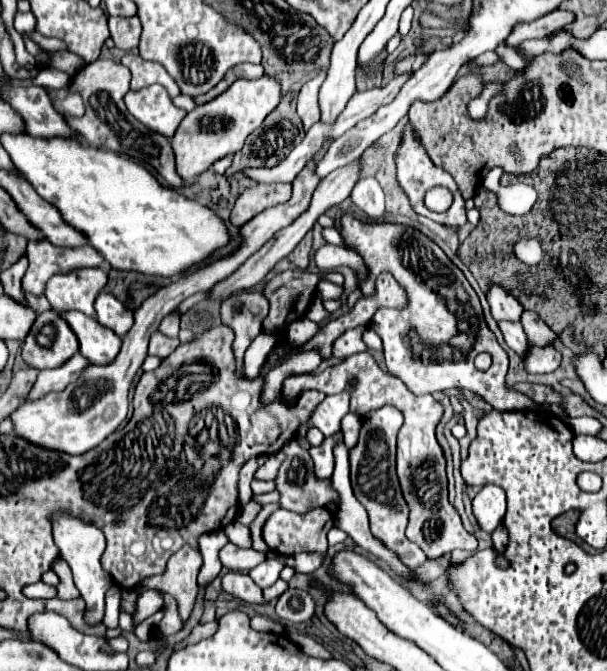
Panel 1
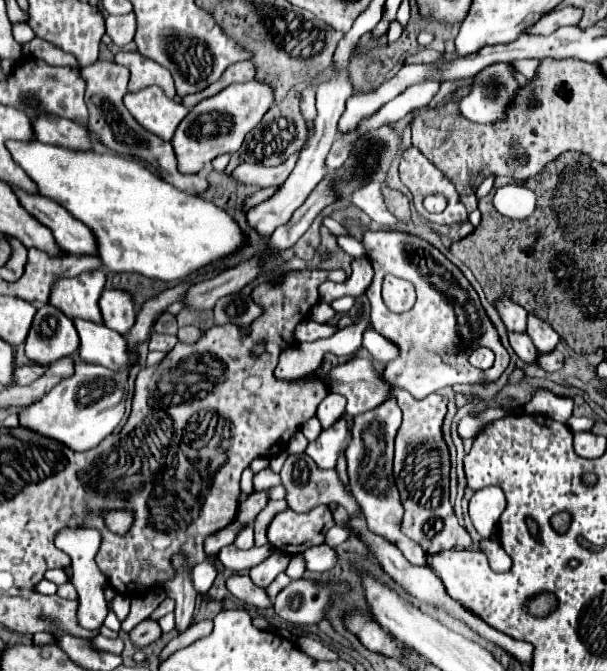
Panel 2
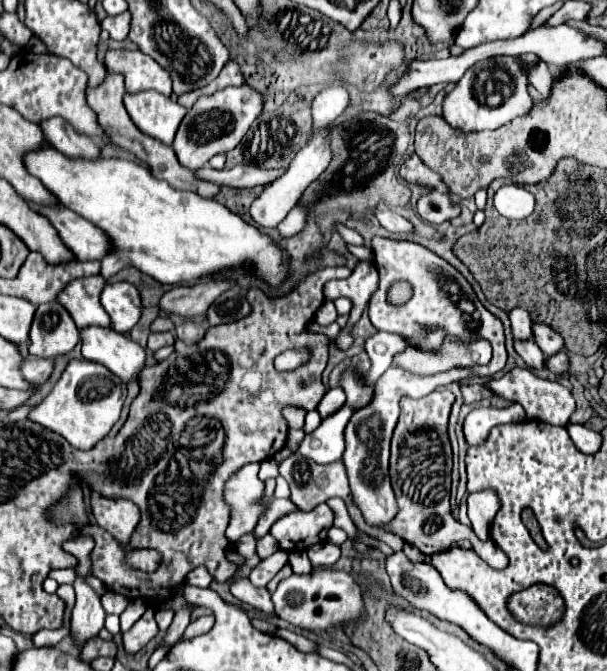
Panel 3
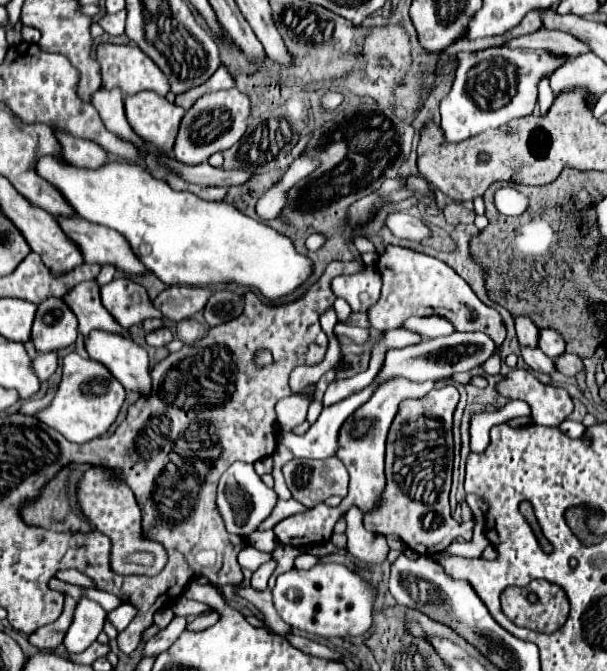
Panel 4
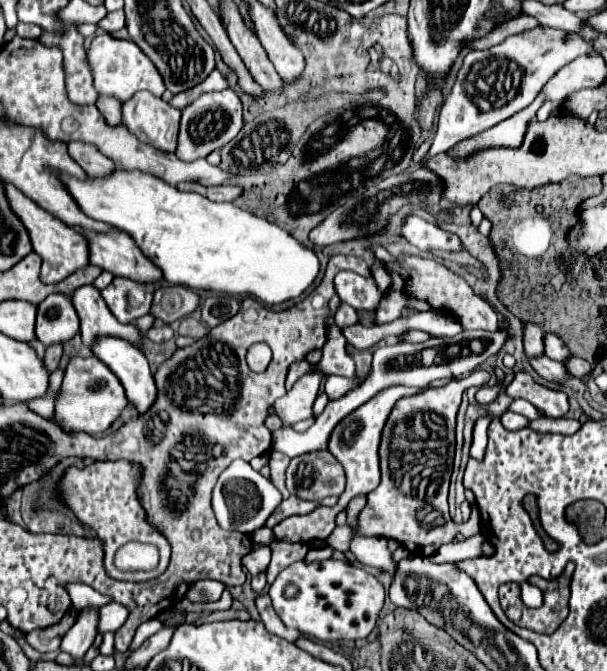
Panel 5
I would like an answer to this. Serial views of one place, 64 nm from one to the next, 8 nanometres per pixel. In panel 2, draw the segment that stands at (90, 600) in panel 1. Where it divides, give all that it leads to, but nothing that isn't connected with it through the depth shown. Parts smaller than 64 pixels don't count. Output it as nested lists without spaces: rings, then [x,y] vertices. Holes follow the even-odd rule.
[[[62,528],[58,530],[56,538],[56,548],[60,548],[62,552],[66,552],[72,560],[70,568],[72,568],[72,584],[78,590],[78,600],[80,600],[80,608],[78,608],[78,622],[82,628],[86,630],[98,630],[108,614],[108,604],[104,600],[104,588],[108,586],[106,576],[98,570],[96,566],[96,554],[100,550],[102,544],[102,536],[96,528]]]

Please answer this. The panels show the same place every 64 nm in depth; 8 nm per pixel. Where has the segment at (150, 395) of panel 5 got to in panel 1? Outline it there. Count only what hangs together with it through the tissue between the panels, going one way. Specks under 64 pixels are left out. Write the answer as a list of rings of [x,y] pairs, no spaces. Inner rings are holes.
[[[62,312],[60,316],[76,334],[80,342],[80,354],[86,356],[92,364],[108,364],[116,358],[122,342],[112,330],[106,330],[94,318],[82,312]]]

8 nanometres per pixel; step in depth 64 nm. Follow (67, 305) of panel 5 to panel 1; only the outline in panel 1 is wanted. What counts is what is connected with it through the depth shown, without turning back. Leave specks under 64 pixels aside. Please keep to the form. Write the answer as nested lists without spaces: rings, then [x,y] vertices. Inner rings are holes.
[[[48,310],[38,314],[32,324],[24,346],[22,360],[36,370],[58,368],[68,362],[78,352],[78,338],[72,334],[70,326],[58,316],[58,312]]]

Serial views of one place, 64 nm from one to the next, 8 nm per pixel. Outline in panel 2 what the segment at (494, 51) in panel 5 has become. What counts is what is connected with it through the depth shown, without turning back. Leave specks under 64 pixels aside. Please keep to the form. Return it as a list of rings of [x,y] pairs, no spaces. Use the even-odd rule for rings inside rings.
[[[510,64],[488,66],[480,74],[476,74],[476,78],[472,82],[472,92],[460,100],[460,114],[478,124],[494,124],[494,122],[506,118],[506,114],[504,114],[506,106],[510,106],[512,98],[516,96],[516,90],[518,90],[518,82],[512,78]]]

